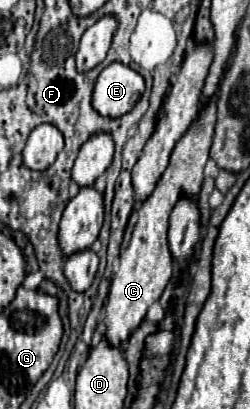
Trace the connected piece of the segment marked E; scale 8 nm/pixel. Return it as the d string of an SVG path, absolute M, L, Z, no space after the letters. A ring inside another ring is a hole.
M121 62L109 64L95 80L91 106L99 116L119 118L127 114L145 90L143 78Z

